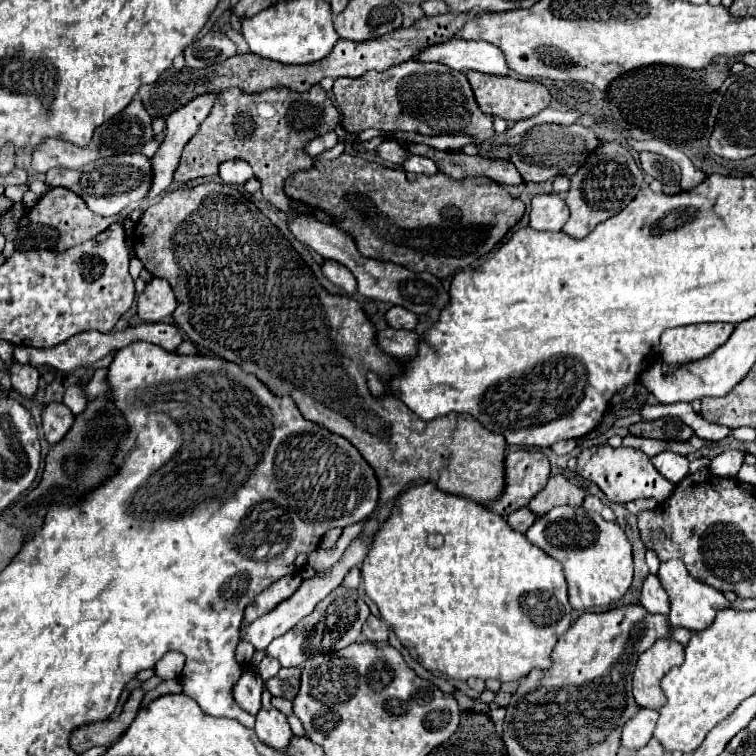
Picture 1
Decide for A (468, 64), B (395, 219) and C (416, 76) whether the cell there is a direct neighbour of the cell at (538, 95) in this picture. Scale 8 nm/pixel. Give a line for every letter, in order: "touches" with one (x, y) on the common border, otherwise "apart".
A: touches (487, 73)
B: apart
C: touches (475, 97)

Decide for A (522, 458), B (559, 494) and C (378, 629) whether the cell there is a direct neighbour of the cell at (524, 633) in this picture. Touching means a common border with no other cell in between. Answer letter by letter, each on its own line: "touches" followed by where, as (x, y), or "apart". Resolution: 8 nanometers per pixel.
A: touches (496, 512)
B: apart
C: touches (386, 622)

